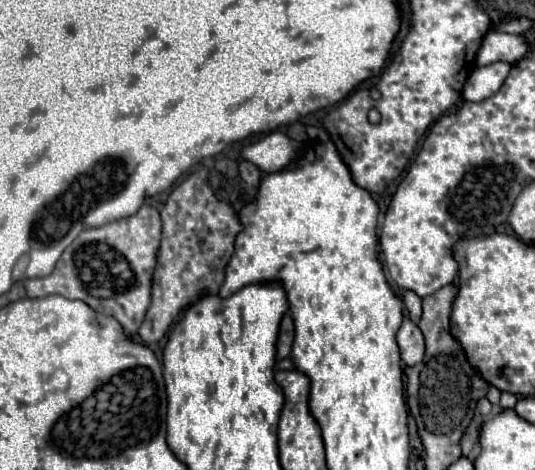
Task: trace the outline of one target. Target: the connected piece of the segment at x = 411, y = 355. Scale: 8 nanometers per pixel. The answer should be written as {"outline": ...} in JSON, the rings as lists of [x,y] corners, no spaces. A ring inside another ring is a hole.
{"outline":[[[405,316],[399,332],[397,332],[397,344],[399,344],[399,350],[401,350],[401,360],[403,364],[407,366],[415,366],[423,360],[423,354],[425,354],[425,338],[419,330],[419,326],[409,318]]]}

